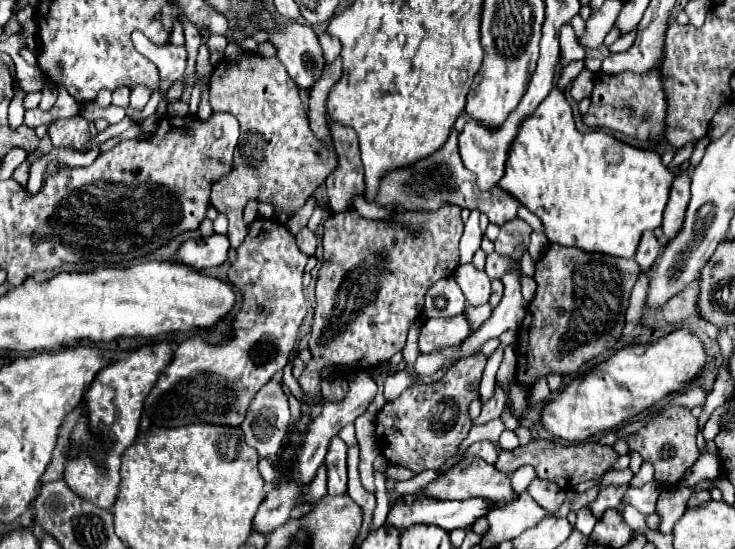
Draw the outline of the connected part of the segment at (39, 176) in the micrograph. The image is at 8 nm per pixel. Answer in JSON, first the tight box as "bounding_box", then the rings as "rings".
{"bounding_box":[25,149,59,195],"rings":[[[53,149],[53,151],[51,151],[51,155],[45,155],[43,159],[33,161],[31,175],[29,175],[29,183],[27,183],[27,187],[25,187],[27,195],[37,195],[37,191],[43,187],[43,171],[45,171],[45,167],[47,167],[49,159],[51,159],[51,157],[55,157],[57,153],[59,153],[59,149]]]}

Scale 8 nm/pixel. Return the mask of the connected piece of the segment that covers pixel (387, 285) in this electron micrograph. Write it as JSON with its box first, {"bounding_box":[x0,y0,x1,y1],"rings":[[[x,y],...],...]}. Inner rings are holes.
{"bounding_box":[297,205,463,415],"rings":[[[443,205],[433,213],[409,213],[409,211],[395,211],[397,223],[385,223],[385,221],[371,221],[371,219],[363,219],[357,211],[345,211],[345,213],[335,213],[325,221],[325,231],[323,231],[323,265],[319,269],[319,277],[317,277],[317,287],[315,287],[315,297],[317,297],[317,307],[315,307],[315,315],[313,315],[313,327],[309,333],[309,351],[311,351],[311,361],[305,363],[305,371],[301,373],[301,377],[297,379],[301,391],[303,391],[303,413],[311,415],[311,407],[317,405],[321,401],[321,371],[327,367],[341,367],[341,369],[375,369],[377,365],[381,365],[383,361],[389,361],[397,351],[403,349],[405,339],[407,339],[407,329],[409,325],[423,313],[423,297],[429,289],[429,285],[437,283],[443,277],[451,277],[453,271],[459,265],[459,239],[463,233],[463,221],[459,217],[461,209],[455,205]],[[419,227],[421,233],[413,235],[411,229]]]}

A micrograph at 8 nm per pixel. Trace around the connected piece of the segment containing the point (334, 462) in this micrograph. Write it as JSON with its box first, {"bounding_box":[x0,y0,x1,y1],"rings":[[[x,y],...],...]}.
{"bounding_box":[325,437,347,495],"rings":[[[333,437],[327,457],[325,457],[325,467],[327,467],[327,493],[329,495],[345,495],[347,493],[347,471],[345,471],[345,461],[347,461],[347,445],[343,443],[341,437]]]}

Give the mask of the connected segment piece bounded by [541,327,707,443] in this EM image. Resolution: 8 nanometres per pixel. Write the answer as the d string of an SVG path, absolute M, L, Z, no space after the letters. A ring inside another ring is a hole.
M685 327L671 331L651 345L623 347L589 375L573 379L557 399L545 405L541 423L549 433L571 443L587 441L603 431L613 431L641 411L657 405L669 393L683 391L701 375L705 357L703 341Z

